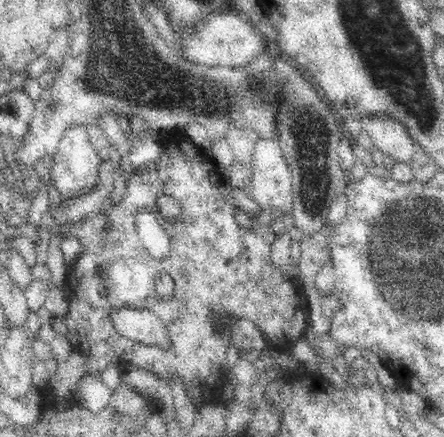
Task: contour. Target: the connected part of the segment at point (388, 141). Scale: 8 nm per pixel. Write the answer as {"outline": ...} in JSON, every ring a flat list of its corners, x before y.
{"outline":[[365,114,362,116,362,128,368,132,375,149,382,151,386,159,411,164,416,141,402,122,388,114]]}

